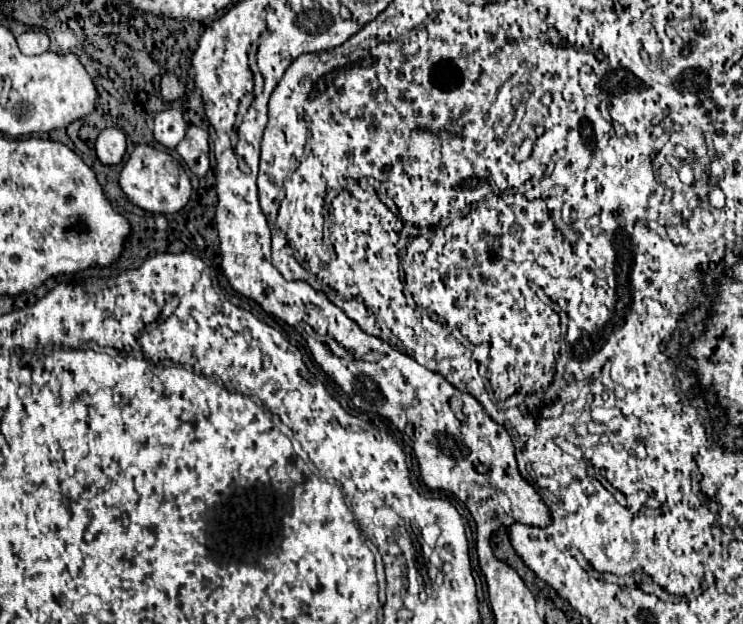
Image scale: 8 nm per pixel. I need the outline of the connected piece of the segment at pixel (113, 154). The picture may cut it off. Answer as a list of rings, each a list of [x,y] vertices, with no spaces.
[[[119,127],[103,129],[95,143],[97,157],[103,165],[115,165],[123,161],[123,155],[127,151],[127,139],[125,133]]]

